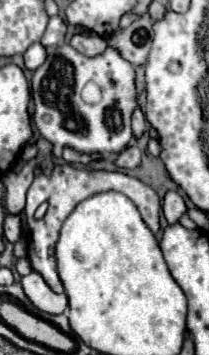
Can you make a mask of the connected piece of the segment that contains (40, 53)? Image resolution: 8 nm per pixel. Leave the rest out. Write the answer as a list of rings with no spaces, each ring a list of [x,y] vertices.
[[[34,43],[28,47],[28,51],[24,53],[24,63],[28,69],[38,69],[42,63],[46,61],[46,49],[42,43]]]

